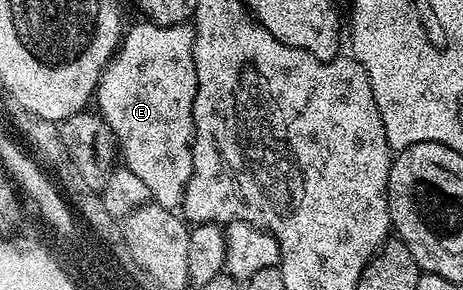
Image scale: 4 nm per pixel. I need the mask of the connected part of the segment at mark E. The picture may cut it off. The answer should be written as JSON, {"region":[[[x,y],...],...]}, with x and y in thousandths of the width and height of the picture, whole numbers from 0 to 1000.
{"region":[[[309,76],[311,83],[294,83],[285,100],[266,114],[259,162],[251,169],[251,190],[235,207],[222,248],[216,255],[216,276],[207,286],[207,314],[203,321],[203,359],[210,359],[212,397],[218,414],[231,428],[233,441],[244,455],[248,486],[259,497],[268,517],[266,576],[279,579],[298,614],[315,628],[326,672],[333,679],[335,700],[348,703],[350,714],[380,724],[391,714],[397,683],[397,645],[406,638],[406,617],[415,607],[415,369],[419,366],[419,338],[423,334],[423,245],[419,241],[419,186],[415,162],[419,159],[419,131],[423,107],[417,103],[413,79],[369,83],[367,90],[350,90],[348,83],[330,83],[326,76]]]}

